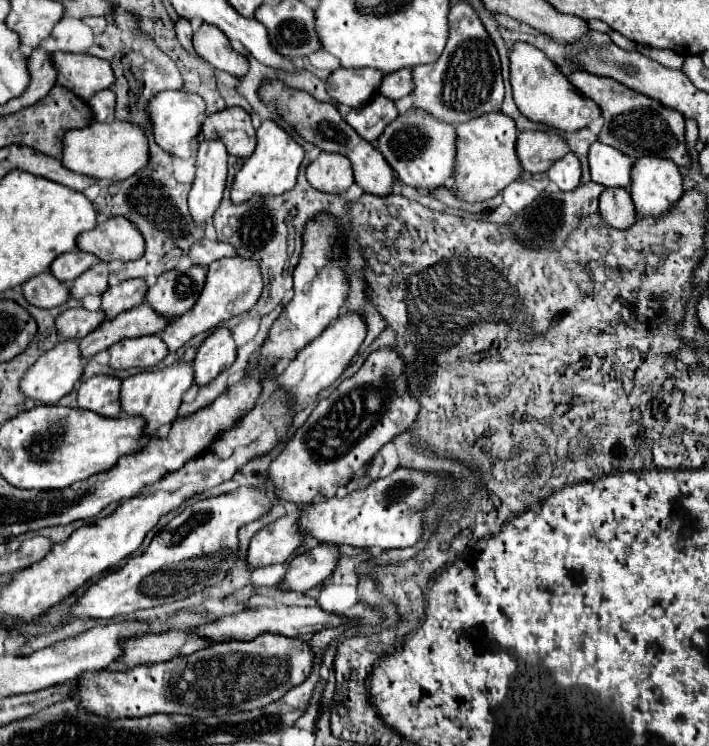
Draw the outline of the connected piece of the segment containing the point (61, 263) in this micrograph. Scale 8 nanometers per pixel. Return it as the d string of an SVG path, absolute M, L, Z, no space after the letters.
M72 251L72 253L64 253L60 257L56 257L50 265L50 273L70 285L78 275L82 275L86 269L90 269L94 265L94 261L98 261L96 257L92 257L90 253L80 253L80 251Z

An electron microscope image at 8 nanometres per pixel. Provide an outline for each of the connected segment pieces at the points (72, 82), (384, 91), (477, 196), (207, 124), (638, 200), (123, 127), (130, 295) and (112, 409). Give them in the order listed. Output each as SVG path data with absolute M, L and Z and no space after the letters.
M52 53L56 67L56 83L88 101L94 93L112 85L112 67L92 55L78 53Z
M400 69L396 73L386 75L380 83L378 93L392 99L392 101L398 101L398 99L410 95L412 93L412 71L410 69Z
M486 113L456 127L456 165L454 165L454 193L460 201L478 203L496 197L504 187L522 175L516 157L516 127L504 113Z
M226 107L220 113L212 113L202 123L204 139L218 139L224 143L228 155L246 159L256 149L256 129L250 115L242 107Z
M640 157L630 175L630 195L640 215L664 213L672 201L682 197L682 173L668 159Z
M112 121L112 123L98 123L84 129L70 129L62 139L62 165L66 169L88 175L94 179L110 179L110 181L124 181L140 171L148 163L148 141L142 127L134 127L128 121Z
M128 279L118 283L116 287L108 287L102 293L102 311L108 319L114 319L118 313L138 307L144 301L144 293L148 291L144 279Z
M92 377L84 381L76 395L76 407L94 411L102 417L118 417L120 415L120 385L122 381L116 377Z

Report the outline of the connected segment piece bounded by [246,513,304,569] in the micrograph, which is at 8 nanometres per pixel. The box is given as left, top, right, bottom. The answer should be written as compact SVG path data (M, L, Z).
M296 513L284 515L282 519L270 523L260 529L248 547L246 563L250 569L268 567L274 563L286 563L286 559L294 553L294 549L304 541L300 533L296 533Z

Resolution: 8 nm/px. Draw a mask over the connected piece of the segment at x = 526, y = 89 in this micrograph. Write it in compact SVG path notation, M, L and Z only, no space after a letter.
M516 43L510 49L510 85L514 103L524 117L536 123L544 123L562 133L584 129L600 117L600 109L596 109L596 103L588 101L588 97L580 97L580 93L576 93L576 89L568 85L568 79L558 71L558 67L540 49L528 43Z

